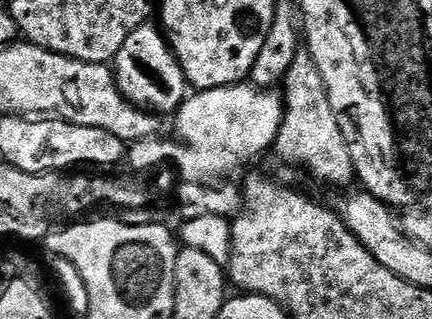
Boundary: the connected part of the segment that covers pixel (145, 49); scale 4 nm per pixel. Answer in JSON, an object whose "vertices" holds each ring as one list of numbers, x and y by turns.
{"vertices":[[146,24,135,28,135,32,127,36,123,48,119,48,113,57,111,69,122,96,142,110,156,112,161,116,172,115,187,97,183,68,173,54,168,38,156,25]]}

